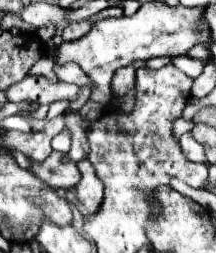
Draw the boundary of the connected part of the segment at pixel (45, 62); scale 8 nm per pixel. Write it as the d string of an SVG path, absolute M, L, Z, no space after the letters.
M44 55L38 62L31 68L28 73L29 76L44 76L51 82L57 82L58 78L52 70L53 58L50 55Z

